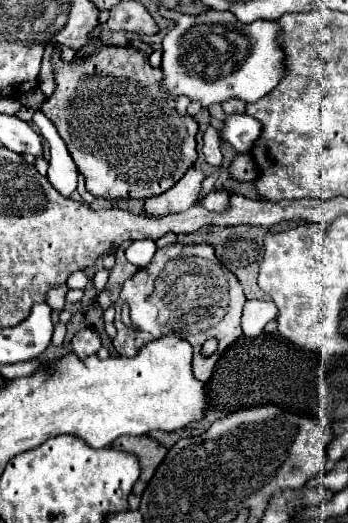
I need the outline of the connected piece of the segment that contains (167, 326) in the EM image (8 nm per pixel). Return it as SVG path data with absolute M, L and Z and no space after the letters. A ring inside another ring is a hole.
M209 243L199 245L167 245L157 251L153 261L147 267L141 267L127 283L123 283L123 289L119 293L119 299L115 301L115 327L117 335L113 339L113 347L119 355L131 357L135 349L143 347L143 343L149 343L151 339L157 339L161 335L173 333L181 339L187 339L193 349L193 371L199 381L209 381L213 367L219 359L219 355L235 341L241 333L241 315L243 315L243 303L245 293L241 289L241 283L237 277L227 271L215 257L213 247ZM123 305L129 307L131 321L139 329L129 329L121 321L121 309ZM209 337L219 339L219 347L213 355L203 357L201 347Z

